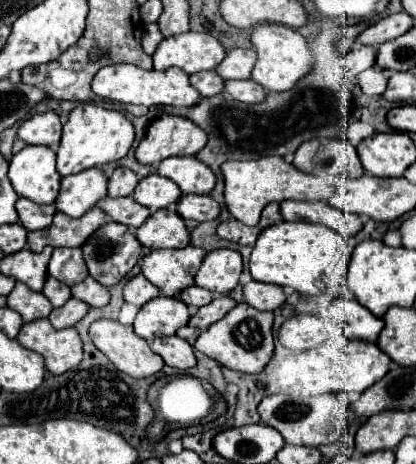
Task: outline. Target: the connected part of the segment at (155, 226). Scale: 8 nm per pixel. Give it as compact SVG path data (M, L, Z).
M161 209L149 215L149 219L135 231L139 243L147 249L181 249L189 245L189 231L177 211Z

